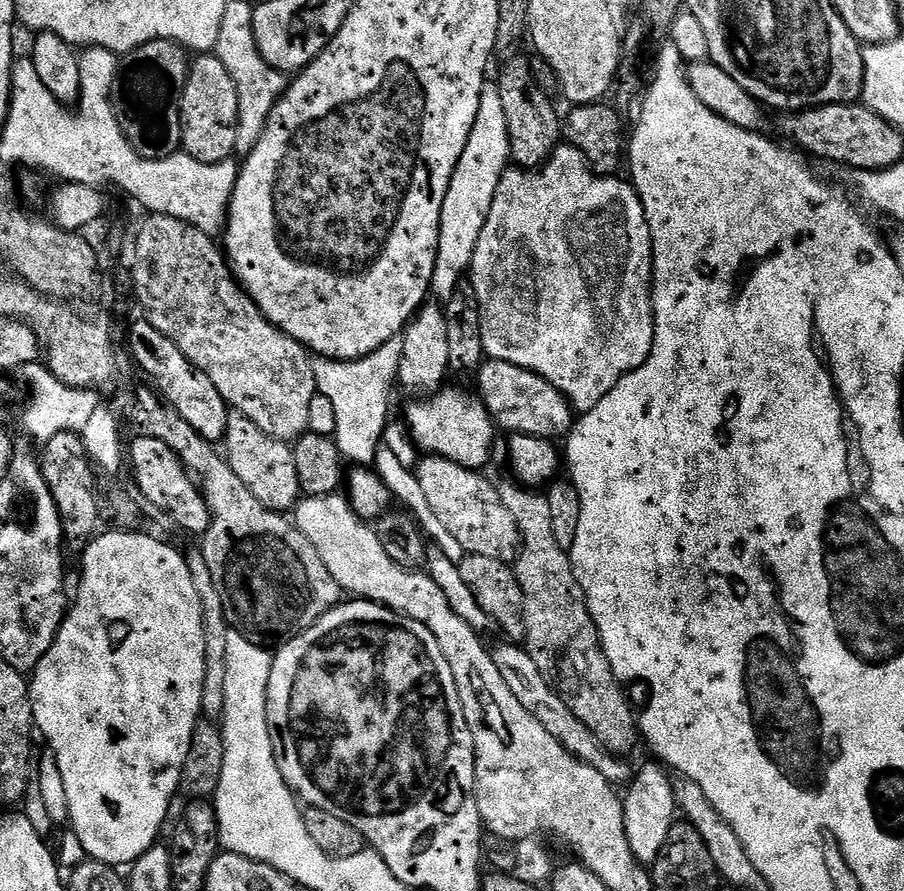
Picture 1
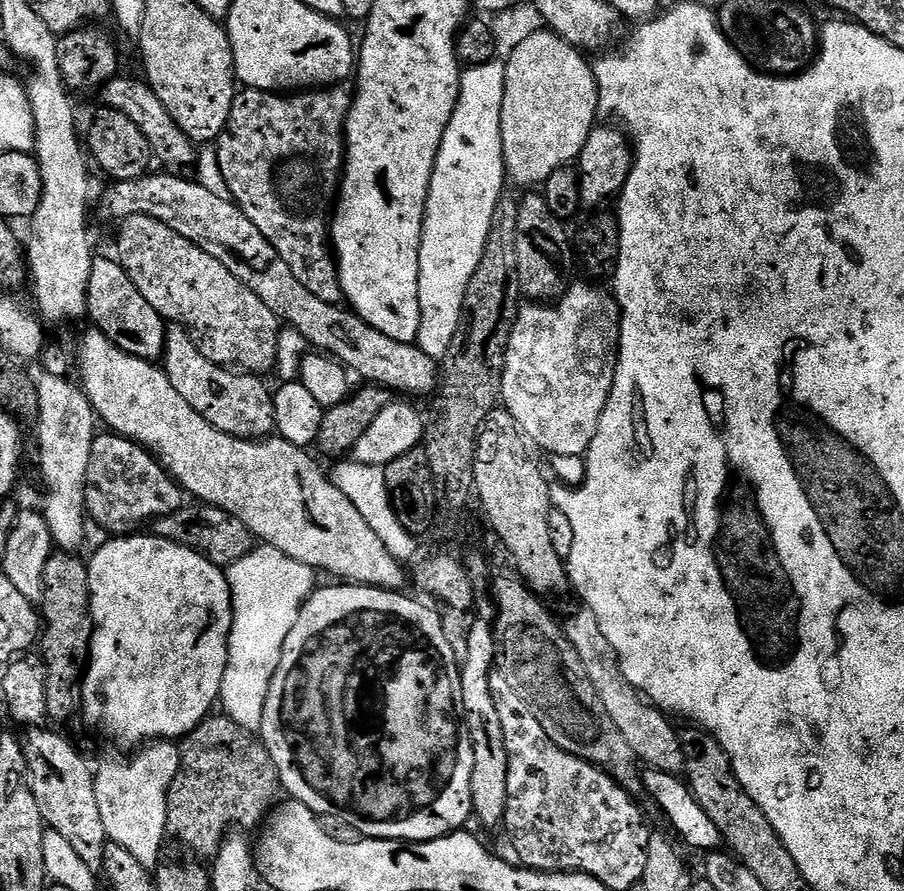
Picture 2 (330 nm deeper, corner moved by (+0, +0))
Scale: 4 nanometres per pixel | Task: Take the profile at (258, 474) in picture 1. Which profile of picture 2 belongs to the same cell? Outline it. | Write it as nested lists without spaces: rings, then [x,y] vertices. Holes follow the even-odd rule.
[[[172,326],[164,333],[164,373],[170,378],[170,386],[186,398],[190,405],[210,426],[243,440],[263,440],[276,432],[273,393],[263,384],[259,375],[233,370],[231,367],[210,362],[194,346],[185,328]]]

